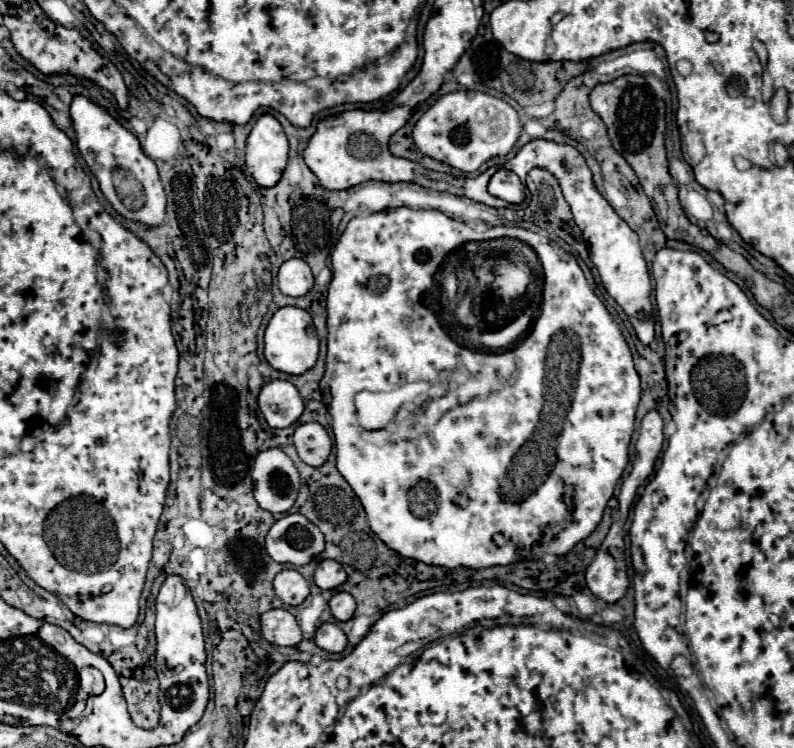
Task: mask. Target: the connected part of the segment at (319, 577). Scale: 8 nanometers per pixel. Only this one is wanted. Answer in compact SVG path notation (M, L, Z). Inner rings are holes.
M331 559L319 561L319 565L315 569L315 583L321 589L337 589L345 581L347 581L347 573L341 563L331 561Z

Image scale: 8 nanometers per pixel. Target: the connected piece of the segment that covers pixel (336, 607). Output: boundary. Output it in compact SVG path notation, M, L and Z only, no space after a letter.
M335 593L329 601L329 607L331 607L331 613L337 621L349 621L353 617L357 605L349 593Z

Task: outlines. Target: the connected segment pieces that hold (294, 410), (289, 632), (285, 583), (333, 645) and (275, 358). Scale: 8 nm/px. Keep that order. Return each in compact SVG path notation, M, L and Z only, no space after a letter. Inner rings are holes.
M275 379L263 385L259 393L259 409L269 427L285 429L299 421L305 405L293 383Z
M271 609L261 615L261 633L273 645L293 647L301 643L301 629L287 609Z
M285 569L275 577L275 595L285 605L301 605L309 595L309 583L295 569Z
M323 623L317 629L315 643L329 653L341 653L347 647L347 635L335 623Z
M281 307L271 317L265 329L265 357L269 365L287 375L307 373L319 357L319 337L313 327L313 319L305 309L299 307Z

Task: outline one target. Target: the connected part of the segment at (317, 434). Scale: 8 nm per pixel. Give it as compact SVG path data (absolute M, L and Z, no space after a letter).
M319 423L299 425L295 429L293 441L295 441L301 461L311 467L321 467L333 449L333 441L329 433Z

